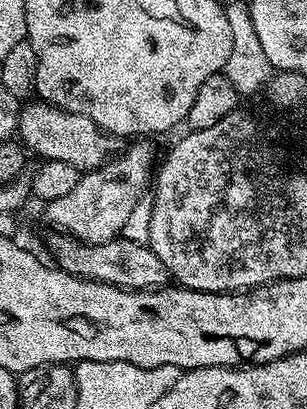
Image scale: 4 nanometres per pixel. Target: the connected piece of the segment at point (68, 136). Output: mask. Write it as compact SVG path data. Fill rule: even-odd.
M25 102L19 108L18 139L33 156L41 160L53 159L66 165L74 165L76 171L83 173L98 169L121 150L121 140L103 131L98 124L90 121L90 117L82 113L64 111L61 107L55 107L53 103L32 102Z

